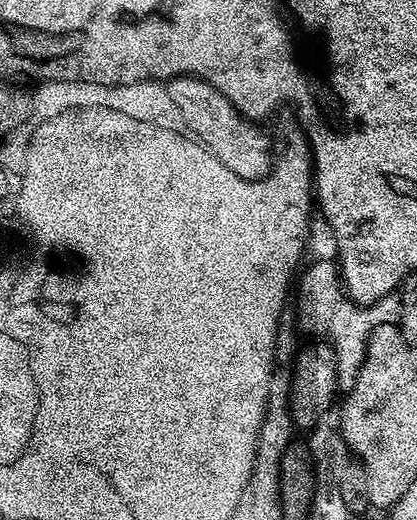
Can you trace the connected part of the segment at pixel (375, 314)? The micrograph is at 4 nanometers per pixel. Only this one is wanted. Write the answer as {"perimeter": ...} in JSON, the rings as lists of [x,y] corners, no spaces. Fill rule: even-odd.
{"perimeter":[[[336,261],[313,262],[305,271],[303,270],[300,271],[295,282],[296,325],[302,331],[305,329],[309,334],[318,330],[321,333],[318,335],[324,336],[333,346],[338,368],[337,388],[338,391],[348,392],[351,388],[355,388],[355,380],[361,371],[371,332],[375,332],[375,328],[379,328],[379,324],[396,323],[400,319],[400,293],[394,292],[383,296],[378,302],[372,302],[370,306],[359,306],[356,302],[351,301],[346,294]]]}

